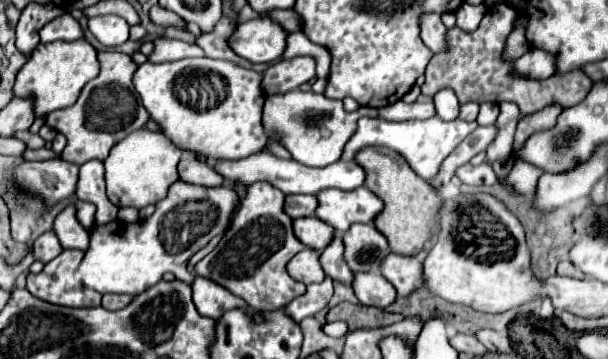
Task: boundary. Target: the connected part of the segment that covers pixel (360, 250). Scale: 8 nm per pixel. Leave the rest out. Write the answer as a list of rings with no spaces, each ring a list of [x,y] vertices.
[[[354,224],[344,234],[344,260],[352,272],[378,272],[388,254],[388,240],[374,224]]]

